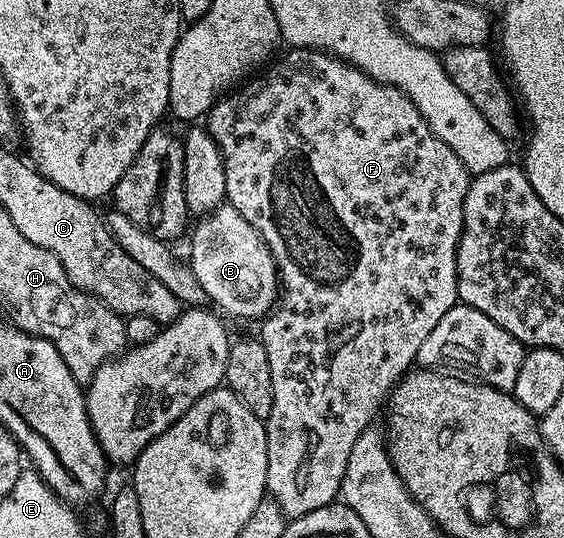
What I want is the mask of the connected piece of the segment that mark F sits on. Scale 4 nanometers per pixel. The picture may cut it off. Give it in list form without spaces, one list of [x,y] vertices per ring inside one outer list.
[[[301,47],[286,53],[288,55],[284,59],[276,58],[262,73],[220,97],[207,112],[205,126],[223,154],[226,202],[237,209],[237,213],[241,213],[241,217],[245,217],[253,229],[257,229],[265,245],[269,245],[271,255],[275,258],[275,267],[279,270],[281,294],[277,300],[278,306],[258,324],[257,338],[265,345],[273,381],[273,409],[269,409],[269,418],[265,421],[267,495],[274,499],[288,520],[293,520],[305,513],[313,513],[313,509],[336,502],[345,477],[345,465],[349,465],[349,453],[353,453],[357,437],[361,437],[361,433],[372,426],[375,406],[379,402],[380,406],[396,383],[412,370],[417,349],[421,349],[425,337],[429,337],[437,321],[441,321],[441,317],[445,317],[445,313],[459,303],[455,250],[463,228],[463,205],[469,173],[461,157],[457,157],[457,153],[453,153],[453,149],[449,149],[441,137],[431,132],[417,105],[413,105],[405,92],[370,79],[352,63],[346,63],[325,51]]]

